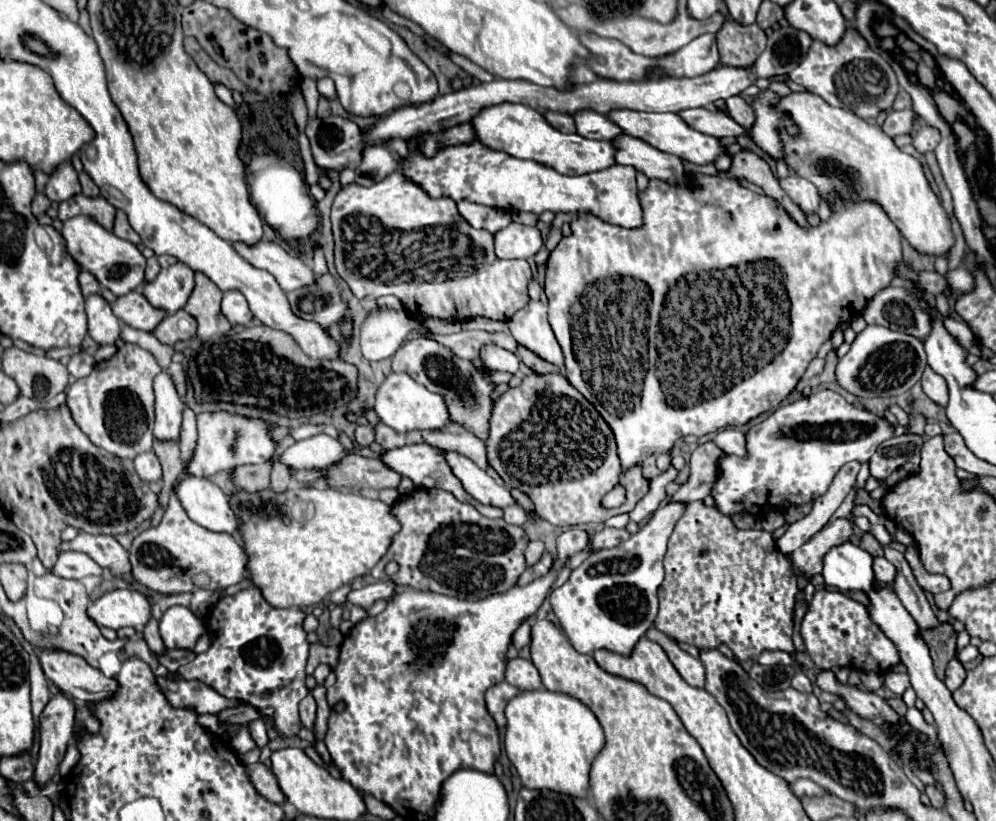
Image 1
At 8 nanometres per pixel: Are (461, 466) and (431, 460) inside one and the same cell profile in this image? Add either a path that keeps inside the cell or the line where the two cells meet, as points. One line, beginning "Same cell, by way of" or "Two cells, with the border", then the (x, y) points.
Two cells, with the border (441, 450), (445, 462), (448, 463), (454, 477), (460, 481), (466, 493), (469, 493), (474, 499), (477, 499), (484, 505), (493, 505), (504, 510)

